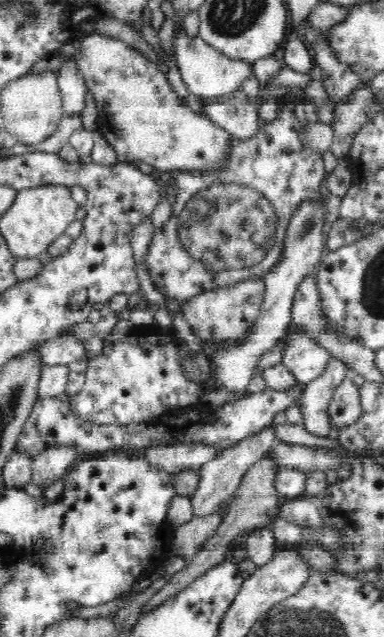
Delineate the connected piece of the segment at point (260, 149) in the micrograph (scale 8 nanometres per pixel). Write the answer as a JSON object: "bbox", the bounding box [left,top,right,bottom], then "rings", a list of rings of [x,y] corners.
{"bbox":[145,106,326,300],"rings":[[[279,106],[277,117],[272,122],[262,122],[260,124],[259,133],[251,139],[233,139],[232,152],[229,158],[230,164],[221,170],[209,170],[207,173],[197,172],[171,172],[172,177],[165,180],[166,186],[173,186],[176,201],[172,206],[171,220],[163,226],[161,232],[153,234],[153,242],[149,246],[149,251],[145,256],[145,265],[149,271],[149,277],[155,284],[163,284],[165,292],[175,298],[175,300],[193,300],[195,296],[203,294],[203,292],[211,292],[211,290],[221,290],[221,288],[229,288],[229,286],[237,286],[241,282],[265,282],[266,274],[281,260],[283,254],[283,246],[285,246],[285,229],[288,220],[292,217],[295,209],[305,200],[318,201],[326,192],[325,166],[323,161],[324,152],[315,151],[311,148],[303,146],[301,143],[301,134],[303,134],[303,123],[297,120],[291,106]]]}

